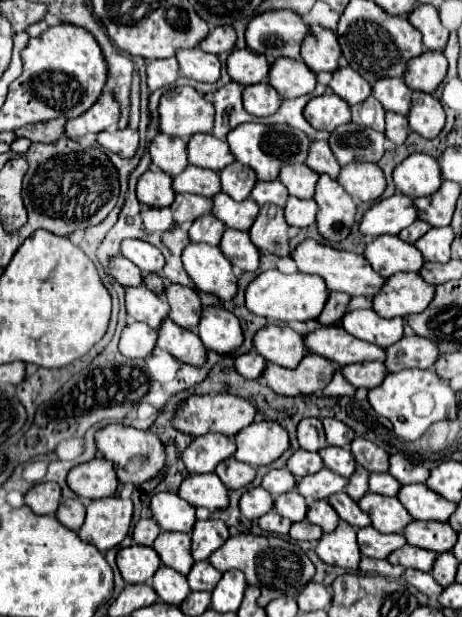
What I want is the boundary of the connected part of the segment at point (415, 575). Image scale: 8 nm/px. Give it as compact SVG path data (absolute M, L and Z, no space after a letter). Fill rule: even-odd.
M408 568L408 570L404 570L404 580L408 584L412 584L414 588L418 588L426 596L438 596L442 592L442 586L438 586L428 572L420 572L420 570L410 570Z

